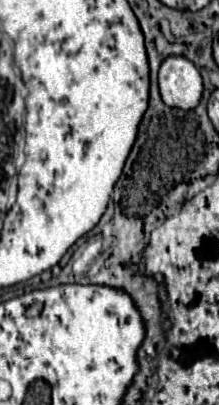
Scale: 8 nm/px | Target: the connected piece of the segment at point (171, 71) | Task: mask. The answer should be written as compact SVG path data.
M185 56L165 58L159 68L159 92L167 106L181 110L195 108L203 92L199 70Z

